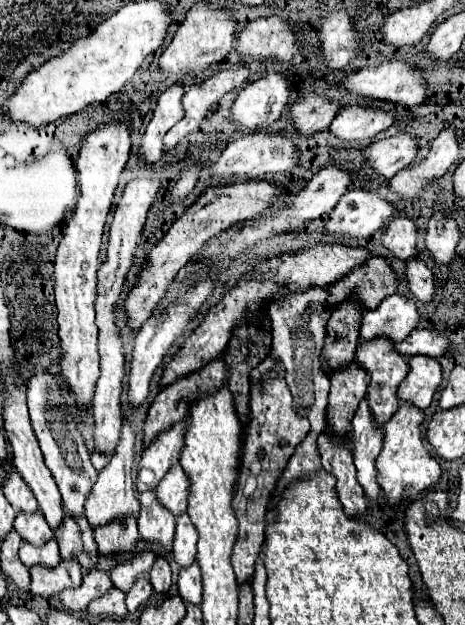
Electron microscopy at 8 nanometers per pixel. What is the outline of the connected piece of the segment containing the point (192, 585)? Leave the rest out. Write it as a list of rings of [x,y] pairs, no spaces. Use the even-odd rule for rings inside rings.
[[[196,562],[192,566],[180,570],[178,592],[186,604],[202,602],[202,578],[200,578],[200,566]]]

